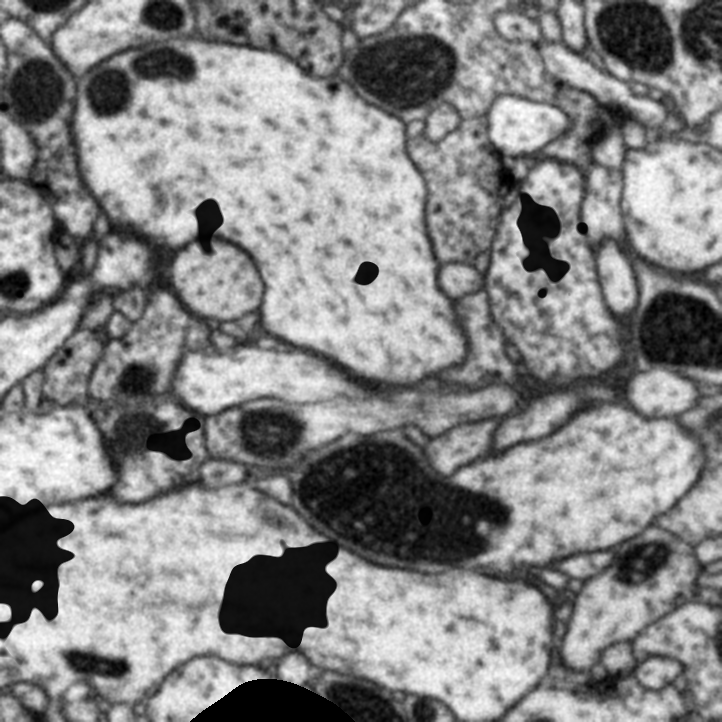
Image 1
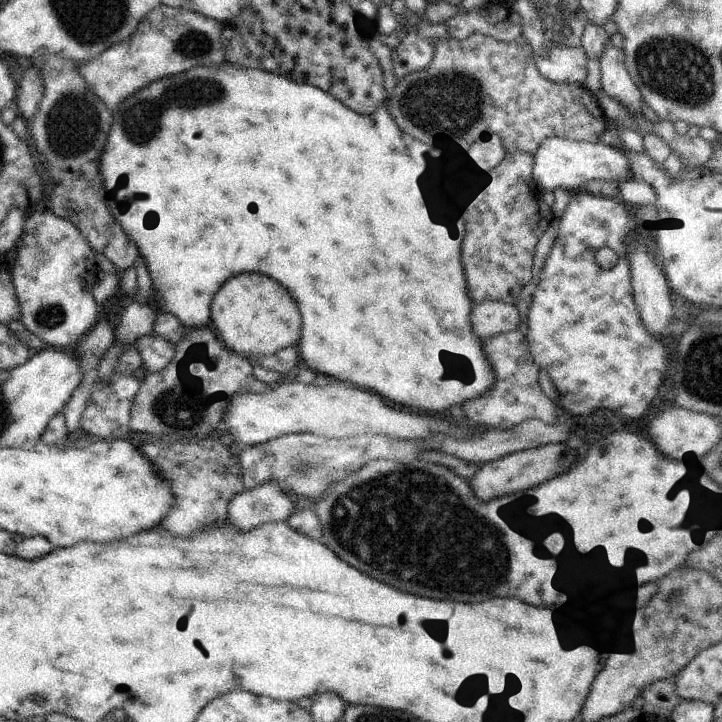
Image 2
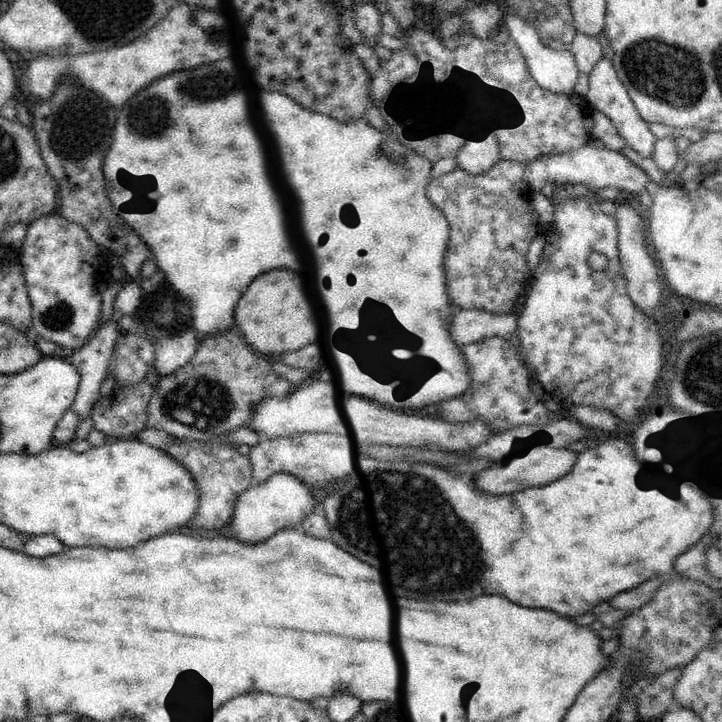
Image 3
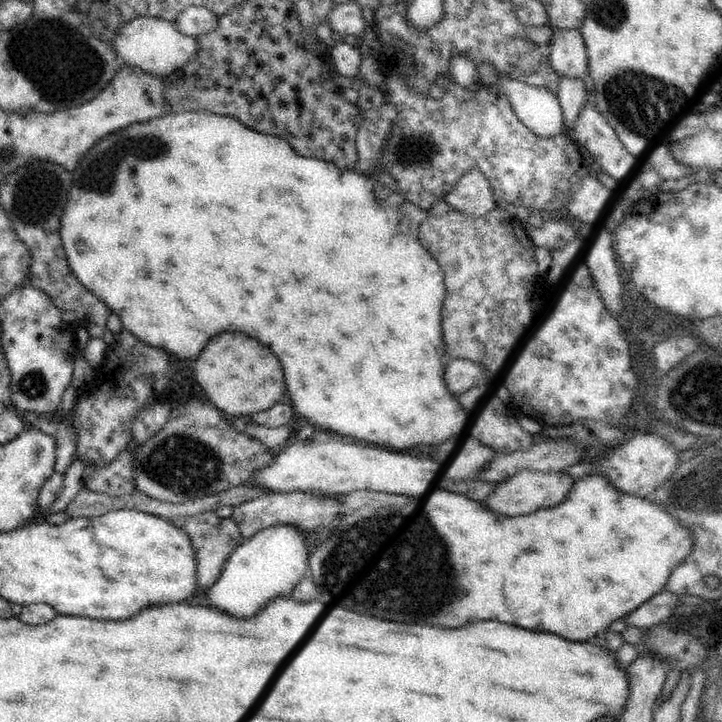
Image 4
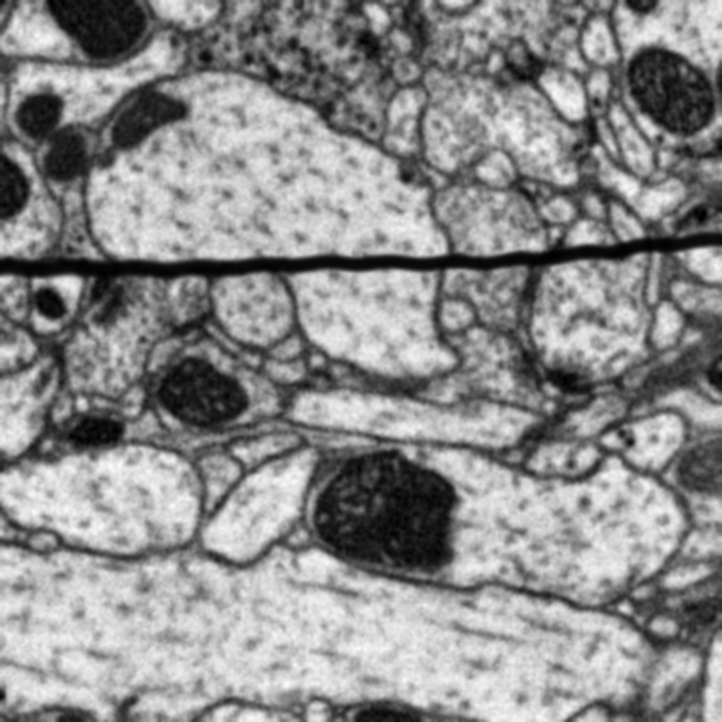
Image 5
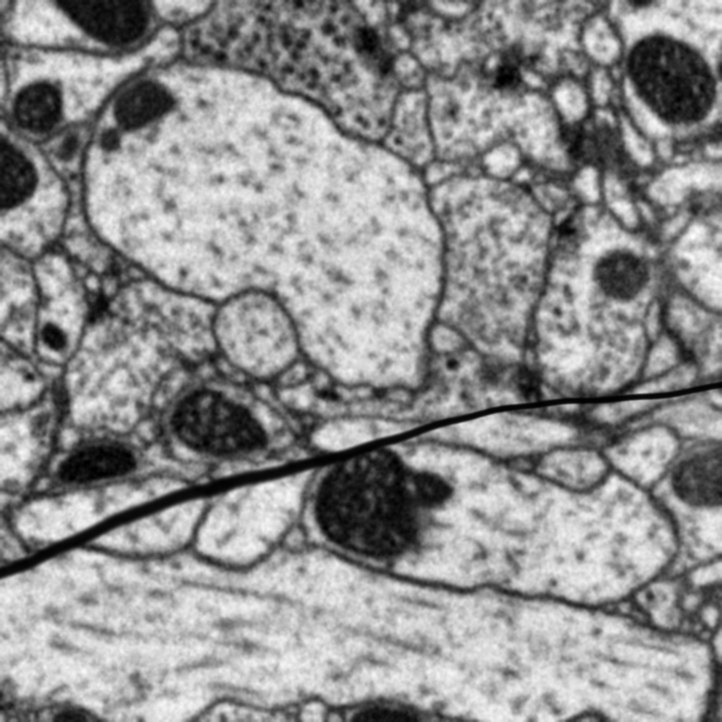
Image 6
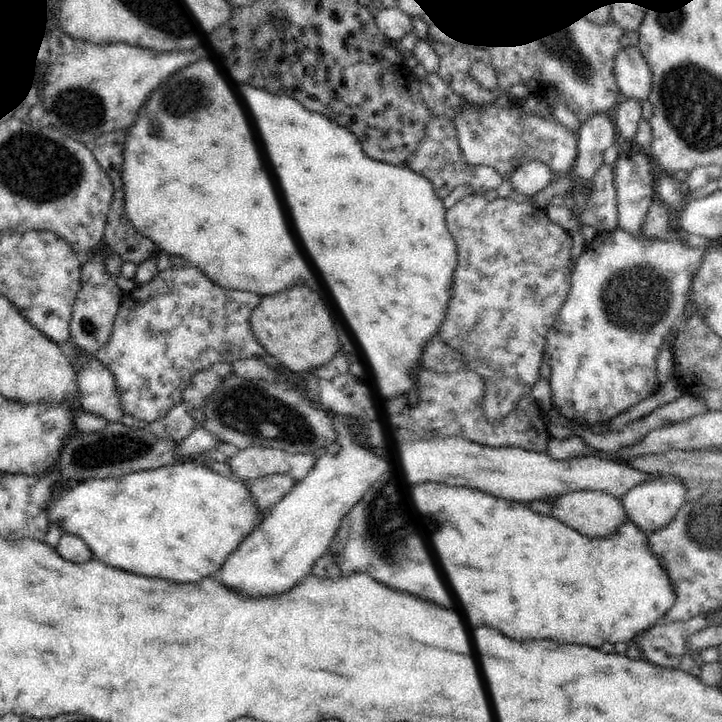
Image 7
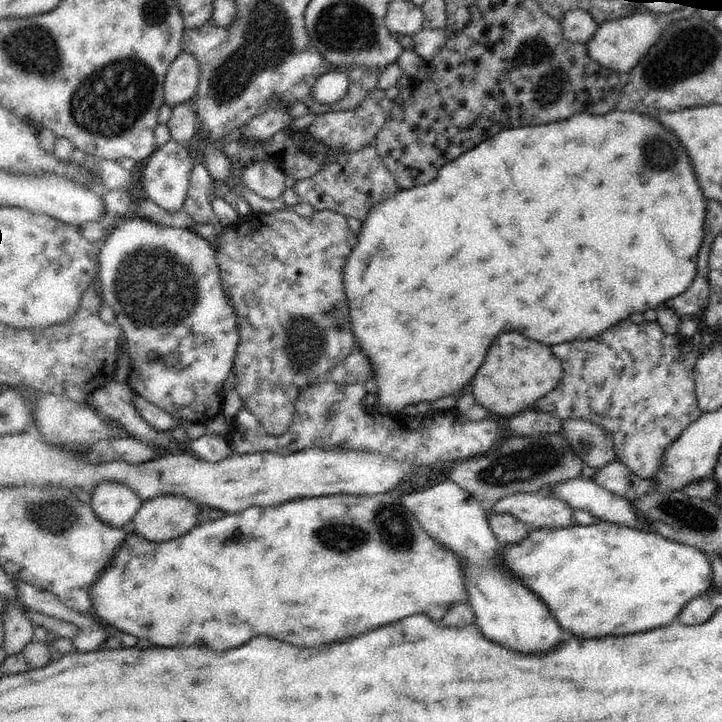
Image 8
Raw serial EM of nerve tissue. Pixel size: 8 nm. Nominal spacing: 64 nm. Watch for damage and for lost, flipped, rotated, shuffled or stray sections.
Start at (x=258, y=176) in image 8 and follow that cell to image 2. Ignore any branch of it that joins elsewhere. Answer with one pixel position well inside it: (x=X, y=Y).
(x=485, y=156)

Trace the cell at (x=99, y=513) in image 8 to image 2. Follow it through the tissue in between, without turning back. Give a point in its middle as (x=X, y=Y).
(x=685, y=434)

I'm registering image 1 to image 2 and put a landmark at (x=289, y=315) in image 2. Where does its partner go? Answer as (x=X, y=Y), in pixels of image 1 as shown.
(x=250, y=283)

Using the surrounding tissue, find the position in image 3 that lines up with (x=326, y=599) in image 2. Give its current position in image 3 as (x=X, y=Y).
(x=343, y=595)

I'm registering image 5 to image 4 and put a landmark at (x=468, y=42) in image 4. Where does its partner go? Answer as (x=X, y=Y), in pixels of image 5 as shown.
(x=502, y=15)

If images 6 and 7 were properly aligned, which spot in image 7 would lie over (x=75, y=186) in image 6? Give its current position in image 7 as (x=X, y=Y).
(x=118, y=179)

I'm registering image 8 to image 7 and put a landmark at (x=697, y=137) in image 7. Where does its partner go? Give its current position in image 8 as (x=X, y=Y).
(x=113, y=127)

